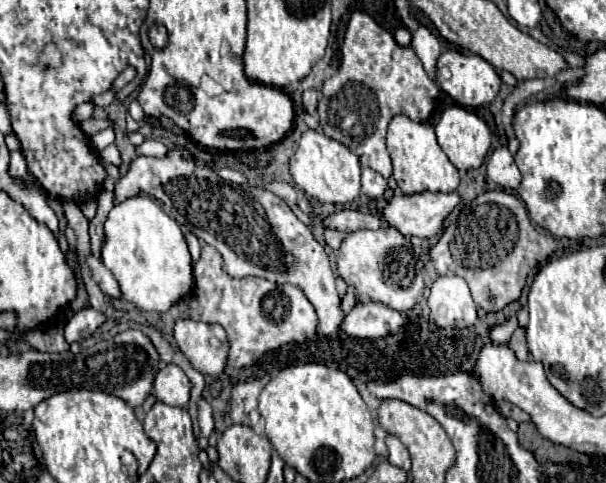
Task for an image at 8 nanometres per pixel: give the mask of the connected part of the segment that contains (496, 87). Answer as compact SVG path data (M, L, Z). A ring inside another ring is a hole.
M447 50L447 52L441 52L441 56L437 60L437 84L457 104L467 106L467 108L477 108L477 106L491 104L497 98L503 82L499 78L499 72L489 62L485 62L481 56L477 56L477 54L465 56L457 50Z

